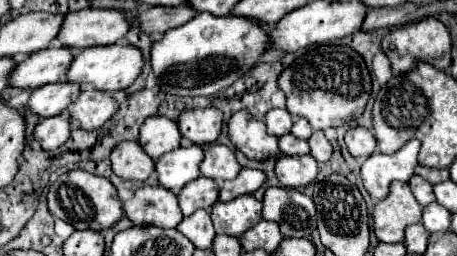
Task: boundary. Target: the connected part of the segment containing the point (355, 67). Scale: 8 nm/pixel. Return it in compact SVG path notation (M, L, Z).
M320 44L310 46L290 68L286 68L278 78L278 86L288 98L286 108L292 116L306 118L314 130L326 130L330 126L344 126L364 114L372 92L372 78L364 58L356 50Z

